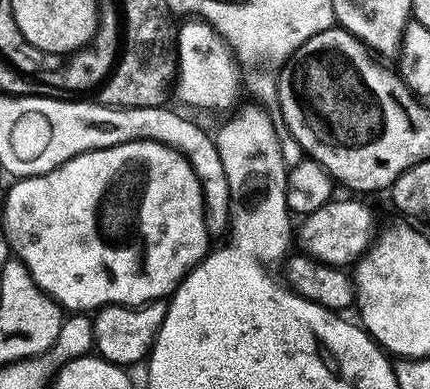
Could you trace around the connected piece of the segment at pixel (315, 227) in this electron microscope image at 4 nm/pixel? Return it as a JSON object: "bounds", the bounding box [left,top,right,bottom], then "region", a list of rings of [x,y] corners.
{"bounds":[301,197,376,268],"region":[[[335,197],[330,202],[320,205],[316,213],[307,215],[301,220],[301,250],[321,263],[329,263],[332,267],[345,268],[347,265],[357,264],[376,239],[374,215],[370,212],[369,205],[361,203],[358,200],[361,198],[358,197],[346,198],[350,199]]]}

